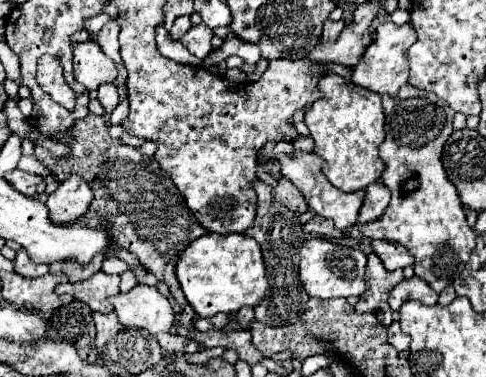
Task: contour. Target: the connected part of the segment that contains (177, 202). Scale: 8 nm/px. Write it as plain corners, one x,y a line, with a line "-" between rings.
88,114
86,118
74,122
68,132
72,138
70,142
66,142
70,148
66,156
54,158
50,150
40,144
36,144
34,156
44,166
48,166
48,170
56,172
60,180
64,180
68,174
80,174
88,182
94,192
94,200
88,212
84,214
84,220
90,222
90,226
96,224
96,216
110,220
114,224
114,236
118,238
118,244
136,254
140,264
148,272
152,272
160,282
168,284
170,292
174,294
174,300
184,308
180,312
182,328
192,328
198,316
180,290
174,266
182,250
192,240
206,234
206,230
188,210
184,198
180,196
168,174
160,170
158,162
154,162
154,158
142,156
136,148
124,146
120,140
112,140
108,136
108,124
102,116

